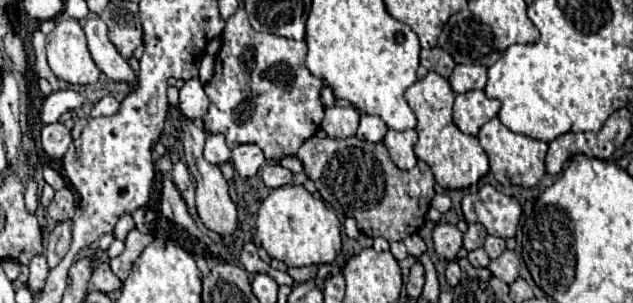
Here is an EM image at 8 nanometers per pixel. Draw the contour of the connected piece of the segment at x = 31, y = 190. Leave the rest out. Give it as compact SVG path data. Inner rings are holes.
M31 179L26 185L24 199L26 209L28 209L30 213L36 213L36 207L38 207L39 203L39 194L37 184L33 179Z

